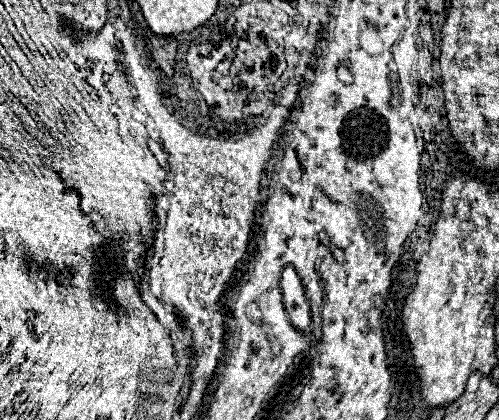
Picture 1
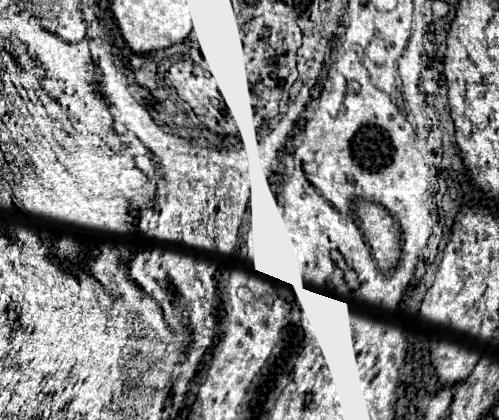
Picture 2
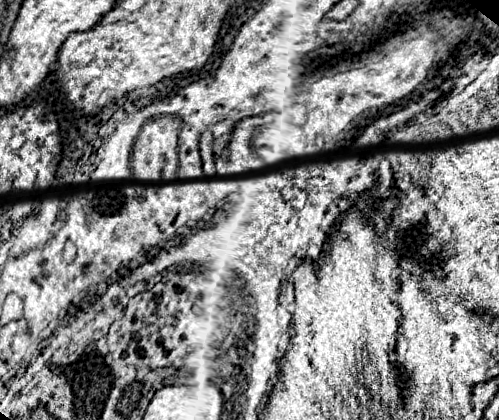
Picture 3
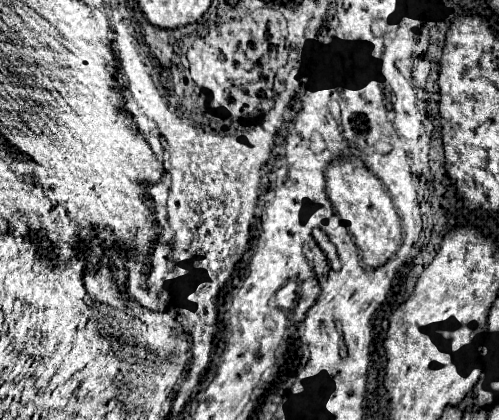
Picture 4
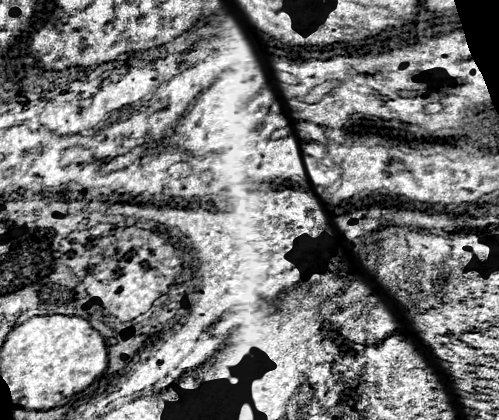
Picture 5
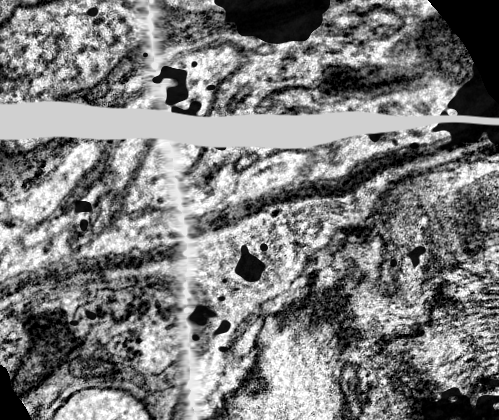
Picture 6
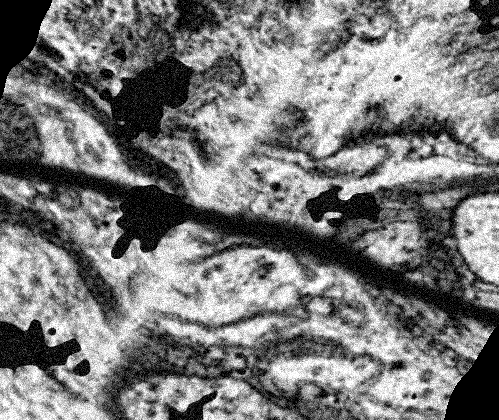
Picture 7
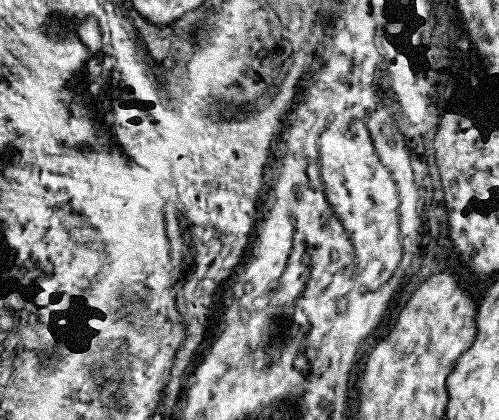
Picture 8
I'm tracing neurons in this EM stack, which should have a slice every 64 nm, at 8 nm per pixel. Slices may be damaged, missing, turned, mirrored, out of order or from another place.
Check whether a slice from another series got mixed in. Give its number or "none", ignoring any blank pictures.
none

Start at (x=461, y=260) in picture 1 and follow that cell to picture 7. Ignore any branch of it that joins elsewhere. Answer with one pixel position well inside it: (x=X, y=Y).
(x=27, y=282)

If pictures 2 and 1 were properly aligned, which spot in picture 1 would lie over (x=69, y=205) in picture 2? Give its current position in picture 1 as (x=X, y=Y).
(x=96, y=170)

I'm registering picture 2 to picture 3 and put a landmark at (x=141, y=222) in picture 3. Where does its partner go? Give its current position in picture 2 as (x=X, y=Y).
(x=329, y=147)

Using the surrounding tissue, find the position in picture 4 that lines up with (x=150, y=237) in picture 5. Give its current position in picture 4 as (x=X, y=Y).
(x=259, y=96)

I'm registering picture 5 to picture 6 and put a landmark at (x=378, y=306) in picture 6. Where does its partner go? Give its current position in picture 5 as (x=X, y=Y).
(x=363, y=318)

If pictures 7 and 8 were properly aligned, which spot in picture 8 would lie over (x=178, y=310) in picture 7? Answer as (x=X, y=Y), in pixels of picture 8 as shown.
(x=396, y=232)

